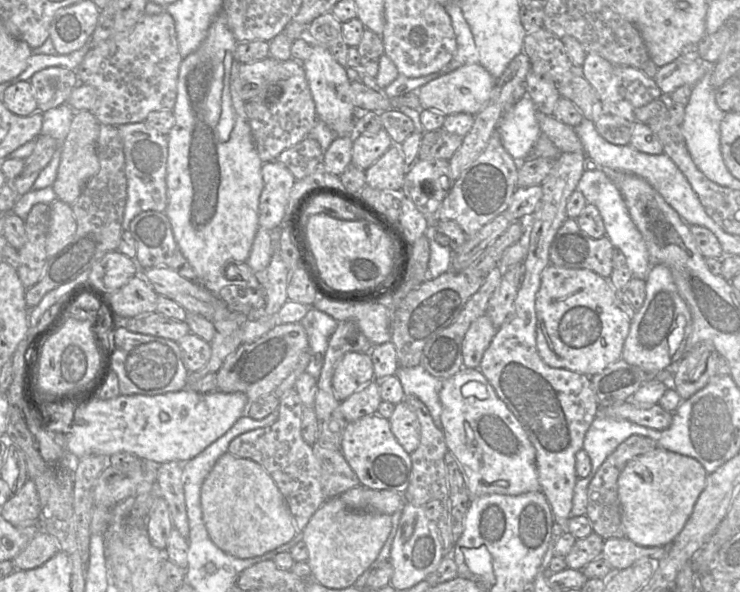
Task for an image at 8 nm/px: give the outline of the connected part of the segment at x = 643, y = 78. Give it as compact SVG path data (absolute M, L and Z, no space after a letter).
M597 54L586 55L581 71L601 101L602 111L594 123L598 133L614 145L630 144L637 122L635 110L659 99L663 94L655 80L637 68L614 65Z

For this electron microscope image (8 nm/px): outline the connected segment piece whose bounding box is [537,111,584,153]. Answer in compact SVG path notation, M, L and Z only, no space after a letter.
M537 111L537 120L541 132L553 142L560 153L584 152L582 142L573 127L540 111Z

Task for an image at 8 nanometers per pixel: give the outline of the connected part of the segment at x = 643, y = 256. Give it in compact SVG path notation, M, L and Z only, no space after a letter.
M588 165L578 183L577 189L583 193L587 203L597 207L604 223L605 236L608 237L615 248L623 252L626 258L626 266L633 277L646 280L652 266L649 252L641 233L629 215L620 191L607 176L606 172L600 167Z

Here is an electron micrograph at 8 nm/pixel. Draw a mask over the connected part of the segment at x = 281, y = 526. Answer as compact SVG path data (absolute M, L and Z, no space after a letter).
M228 452L215 463L205 478L200 492L203 521L213 543L222 551L240 559L262 556L289 542L297 528L289 507L266 470L253 460L239 458Z

